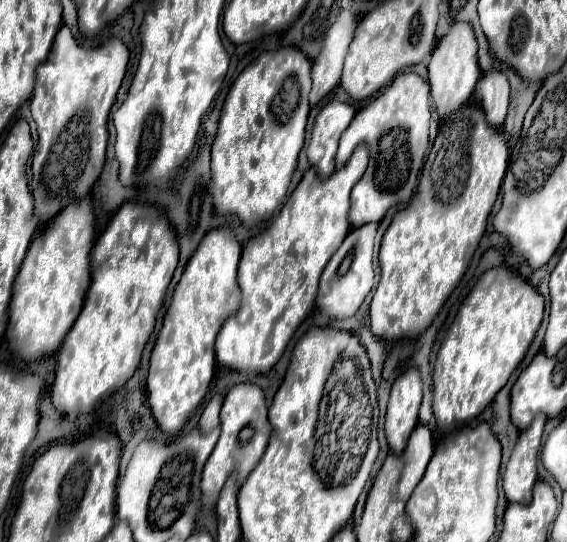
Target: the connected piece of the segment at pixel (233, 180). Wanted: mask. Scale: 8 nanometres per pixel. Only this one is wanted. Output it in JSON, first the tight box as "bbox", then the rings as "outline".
{"bbox":[212,46,310,220],"outline":[[[292,46],[276,52],[264,52],[234,80],[218,122],[218,132],[212,144],[212,198],[214,208],[222,214],[236,214],[240,220],[264,220],[282,204],[290,178],[296,170],[298,154],[304,146],[304,128],[308,120],[310,92],[310,60]]]}

